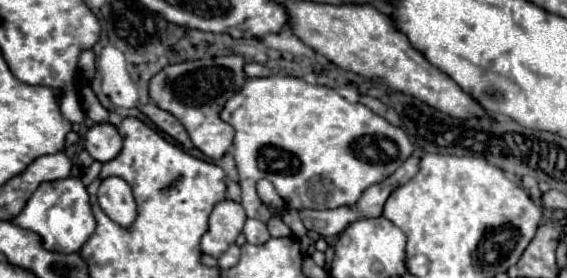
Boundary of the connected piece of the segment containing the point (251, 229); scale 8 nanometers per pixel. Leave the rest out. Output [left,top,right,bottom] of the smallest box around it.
[243,219,269,243]

